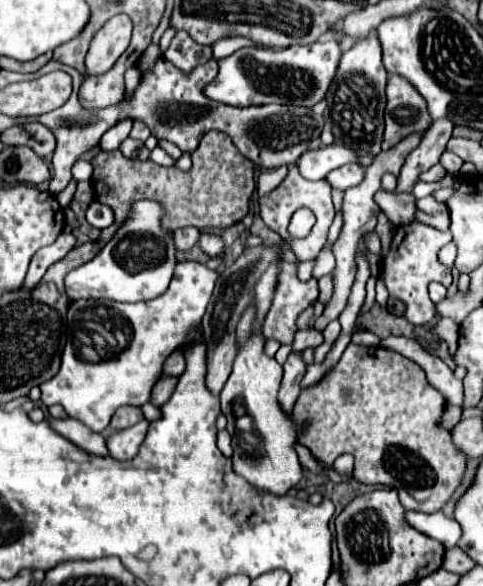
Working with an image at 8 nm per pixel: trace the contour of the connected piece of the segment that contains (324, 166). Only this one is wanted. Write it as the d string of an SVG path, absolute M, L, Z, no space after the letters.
M324 146L324 148L316 148L316 150L306 150L296 166L300 170L300 174L308 180L322 180L324 174L328 174L334 168L340 168L348 162L358 162L358 154L350 148L350 146Z

